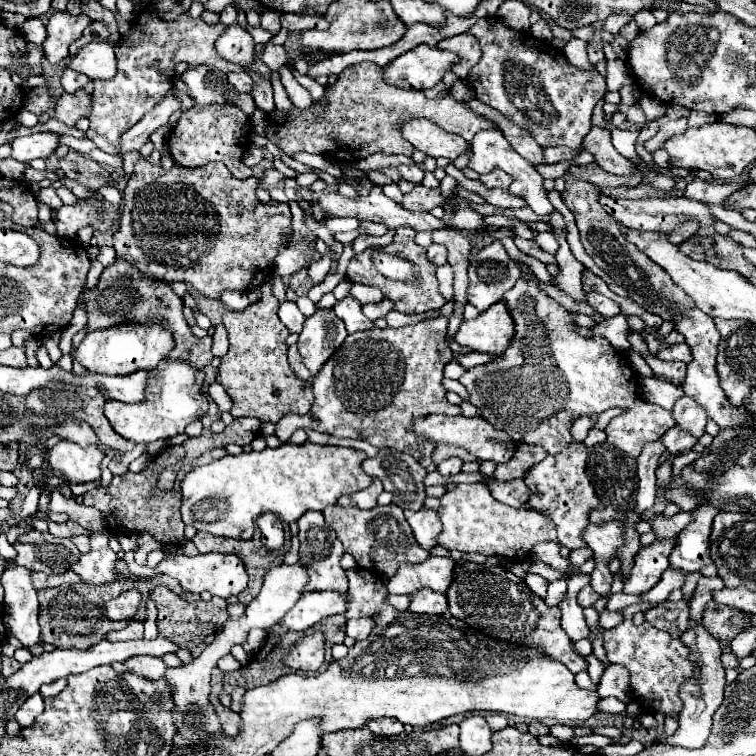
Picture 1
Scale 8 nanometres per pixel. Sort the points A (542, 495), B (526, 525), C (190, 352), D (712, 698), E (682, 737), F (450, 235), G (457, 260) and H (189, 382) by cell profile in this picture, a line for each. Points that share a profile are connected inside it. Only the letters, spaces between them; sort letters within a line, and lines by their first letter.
A
B
C
D E
F G
H

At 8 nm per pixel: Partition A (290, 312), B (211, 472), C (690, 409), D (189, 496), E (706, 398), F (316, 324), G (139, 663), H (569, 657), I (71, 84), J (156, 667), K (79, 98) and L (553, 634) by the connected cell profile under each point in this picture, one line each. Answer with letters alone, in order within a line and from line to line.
A
B D
C
E
F
G J
H L
I
K

